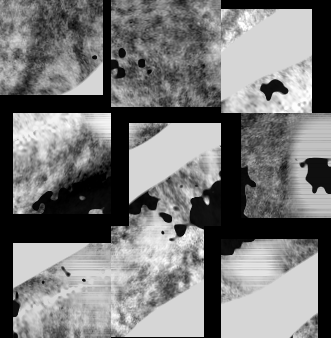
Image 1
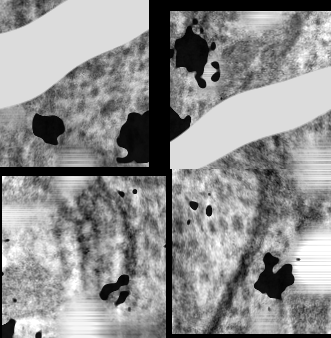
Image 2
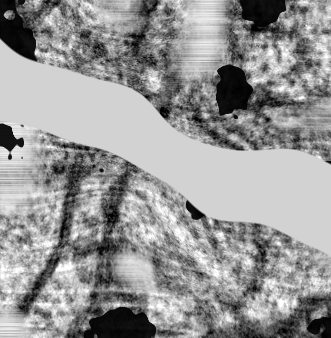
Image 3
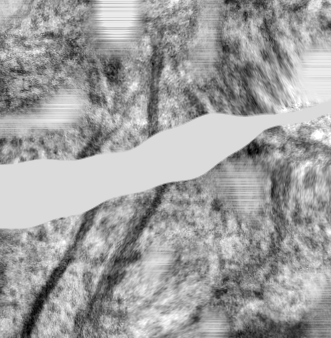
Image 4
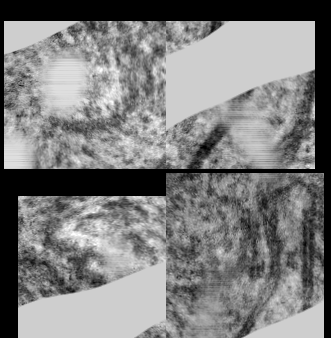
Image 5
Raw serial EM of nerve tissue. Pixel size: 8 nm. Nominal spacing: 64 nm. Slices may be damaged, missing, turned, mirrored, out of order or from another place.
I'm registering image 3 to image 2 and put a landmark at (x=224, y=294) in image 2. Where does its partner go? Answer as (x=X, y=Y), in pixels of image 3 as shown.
(x=30, y=282)

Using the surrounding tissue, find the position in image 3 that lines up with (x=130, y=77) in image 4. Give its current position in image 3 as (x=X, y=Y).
(x=151, y=82)

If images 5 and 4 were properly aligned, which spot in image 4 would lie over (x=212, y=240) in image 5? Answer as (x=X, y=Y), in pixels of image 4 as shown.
(x=38, y=62)

